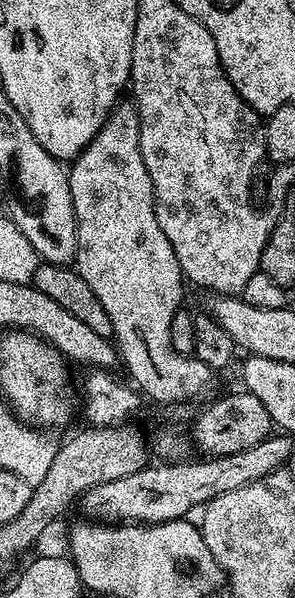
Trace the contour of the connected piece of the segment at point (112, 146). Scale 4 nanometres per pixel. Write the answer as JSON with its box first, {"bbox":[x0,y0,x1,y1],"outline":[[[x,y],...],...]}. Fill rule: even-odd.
{"bbox":[68,102,214,403],"outline":[[[117,102],[116,106],[108,113],[108,119],[102,125],[102,129],[90,141],[90,145],[84,147],[84,152],[71,160],[70,170],[68,171],[68,179],[70,185],[70,193],[73,195],[73,207],[76,214],[76,231],[77,245],[76,258],[74,260],[74,269],[82,277],[82,281],[86,281],[86,285],[90,285],[90,289],[94,289],[94,297],[98,297],[98,301],[102,301],[102,309],[106,309],[106,314],[110,316],[112,322],[112,333],[119,358],[122,360],[122,367],[128,370],[127,378],[145,396],[149,395],[156,403],[184,403],[187,399],[192,399],[195,395],[200,395],[208,387],[208,382],[214,379],[214,373],[206,365],[202,365],[202,361],[198,361],[195,355],[183,355],[178,353],[178,349],[174,349],[174,345],[170,345],[170,321],[174,321],[174,313],[181,310],[184,299],[184,287],[186,288],[186,280],[182,269],[178,265],[178,257],[174,253],[174,249],[170,245],[170,241],[166,237],[166,233],[162,233],[162,225],[158,225],[158,217],[156,216],[156,201],[152,197],[152,182],[150,181],[150,173],[146,169],[146,161],[142,161],[142,153],[140,152],[140,115],[131,102]]]}

